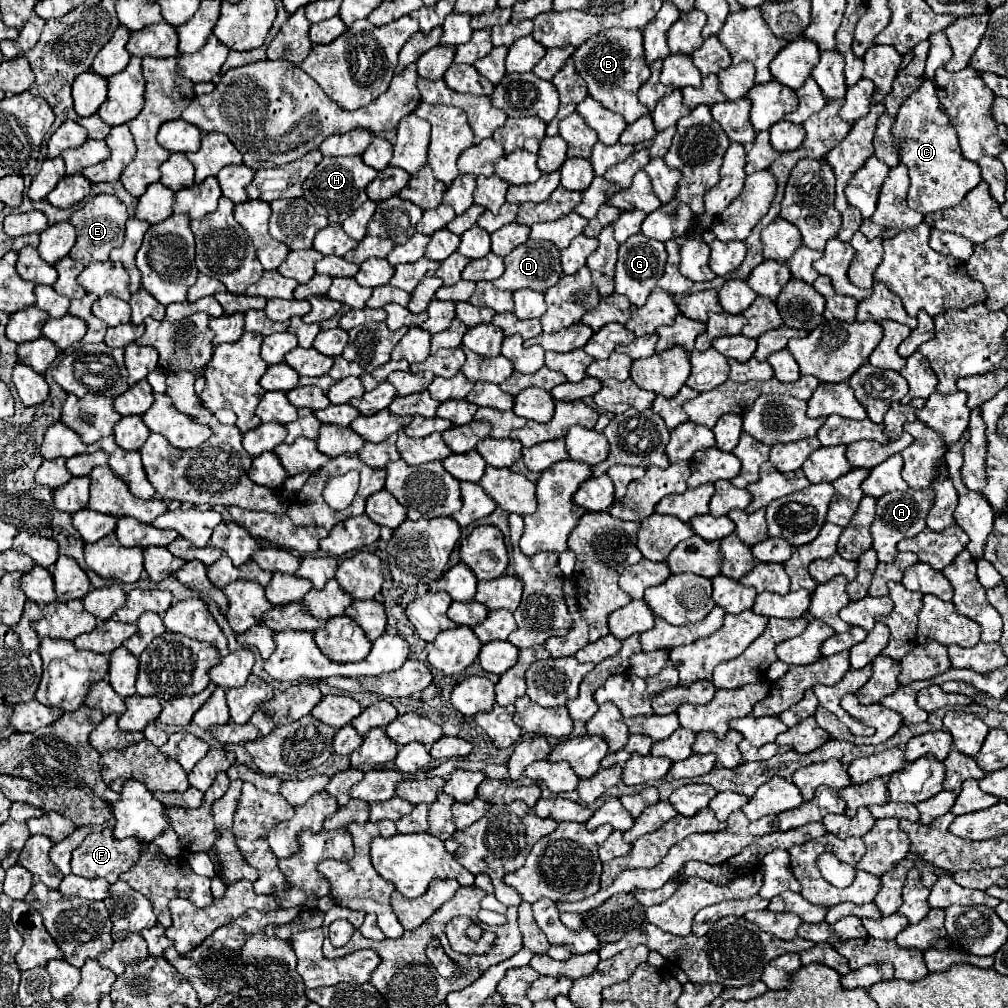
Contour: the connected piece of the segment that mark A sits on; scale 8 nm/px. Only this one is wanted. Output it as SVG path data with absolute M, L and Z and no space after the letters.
M931 487L923 491L917 491L917 489L891 491L877 499L877 519L871 525L871 537L873 537L873 549L877 551L877 557L881 563L891 563L895 559L897 543L901 539L915 537L927 527L925 519L929 509L933 507L933 501L935 501L935 491Z

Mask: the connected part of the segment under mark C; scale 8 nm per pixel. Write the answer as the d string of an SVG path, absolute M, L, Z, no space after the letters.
M925 81L899 109L893 123L893 133L901 133L907 141L901 145L901 161L909 169L909 193L907 205L919 213L935 213L961 203L961 199L979 185L979 165L963 159L957 143L957 131L941 109L935 85Z

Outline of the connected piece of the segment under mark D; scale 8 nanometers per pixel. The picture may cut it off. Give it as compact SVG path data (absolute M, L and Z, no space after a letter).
M529 239L505 257L505 273L495 281L495 287L503 291L547 291L559 277L563 277L559 249L551 241Z

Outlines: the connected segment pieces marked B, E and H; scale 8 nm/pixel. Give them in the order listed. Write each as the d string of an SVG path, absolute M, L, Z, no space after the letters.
M607 29L601 35L577 47L573 59L577 73L587 83L589 95L603 107L623 115L627 123L635 123L639 117L649 115L649 109L643 107L637 99L639 87L651 77L649 65L645 61L641 29Z
M97 195L89 203L85 203L75 215L71 217L71 225L77 231L77 243L71 249L69 257L75 261L81 261L83 265L89 265L93 261L107 261L111 249L123 245L125 235L125 221L129 219L125 205L115 195Z
M359 155L355 157L323 157L321 163L311 171L303 183L303 197L315 207L315 211L329 219L329 223L343 223L357 207L367 201L365 187L377 177L377 171L363 163Z

